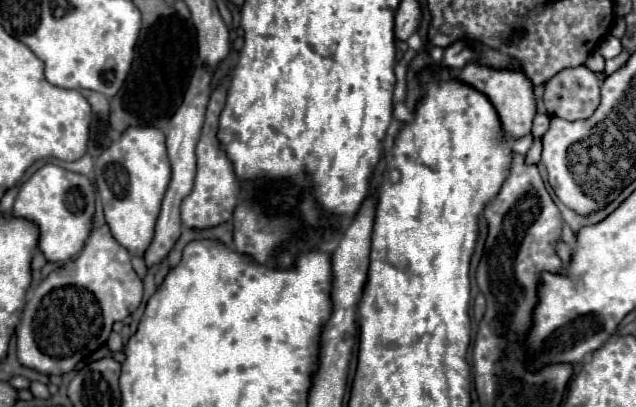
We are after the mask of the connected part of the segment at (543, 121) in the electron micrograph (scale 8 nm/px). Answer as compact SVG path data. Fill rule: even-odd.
M537 114L533 120L533 136L543 136L549 130L549 114Z

